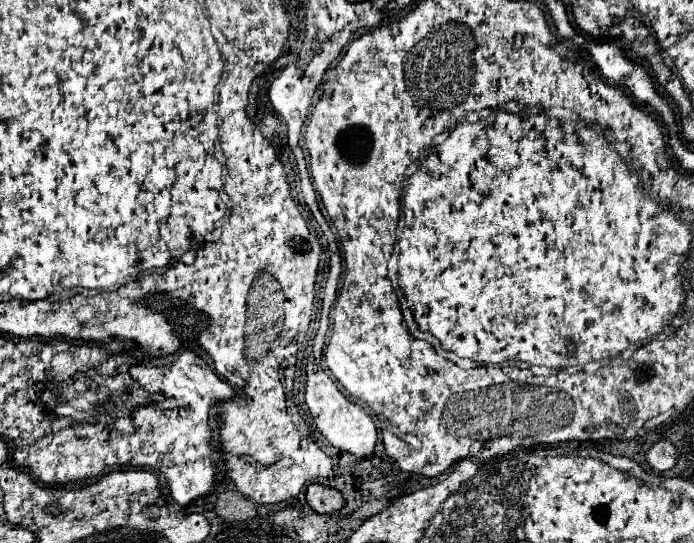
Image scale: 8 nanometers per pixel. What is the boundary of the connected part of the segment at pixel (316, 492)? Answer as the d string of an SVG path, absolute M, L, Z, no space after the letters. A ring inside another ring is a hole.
M310 484L306 492L306 502L318 514L332 514L344 506L344 498L338 490L324 484Z

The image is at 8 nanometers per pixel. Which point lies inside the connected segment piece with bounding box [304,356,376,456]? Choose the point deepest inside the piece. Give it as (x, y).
(348, 426)

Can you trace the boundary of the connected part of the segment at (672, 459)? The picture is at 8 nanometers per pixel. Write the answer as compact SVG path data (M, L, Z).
M662 440L658 444L654 444L648 454L646 454L646 460L648 464L654 468L654 470L670 470L674 464L676 464L676 458L678 458L678 452L676 452L676 446L670 444L668 440Z

